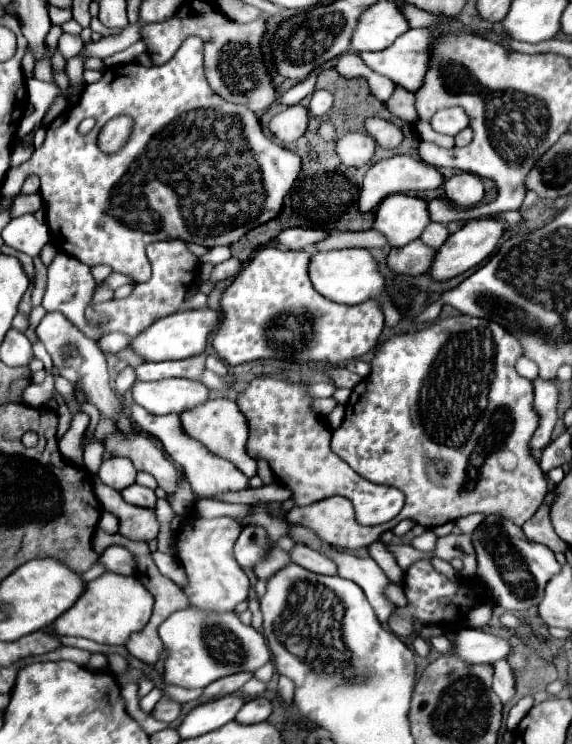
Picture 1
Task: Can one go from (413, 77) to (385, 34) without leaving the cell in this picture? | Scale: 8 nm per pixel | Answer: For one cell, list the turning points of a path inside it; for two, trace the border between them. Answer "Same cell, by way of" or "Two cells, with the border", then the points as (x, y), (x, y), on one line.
Two cells, with the border (360, 54), (365, 51), (382, 51), (390, 47), (397, 37), (406, 33), (410, 28)

